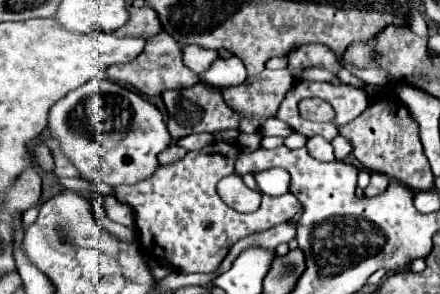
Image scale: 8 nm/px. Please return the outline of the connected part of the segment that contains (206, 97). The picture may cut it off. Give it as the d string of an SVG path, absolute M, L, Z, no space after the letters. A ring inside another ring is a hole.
M196 83L192 87L180 89L180 91L164 91L162 95L166 109L168 109L168 131L172 135L172 143L184 135L190 133L218 133L226 129L240 129L240 113L232 111L228 103L224 103L222 89L216 85L206 85L206 83Z

